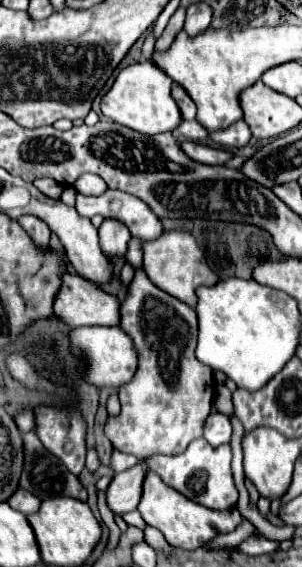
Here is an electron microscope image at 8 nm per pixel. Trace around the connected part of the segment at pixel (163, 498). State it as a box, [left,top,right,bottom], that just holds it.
[138,473,242,551]

